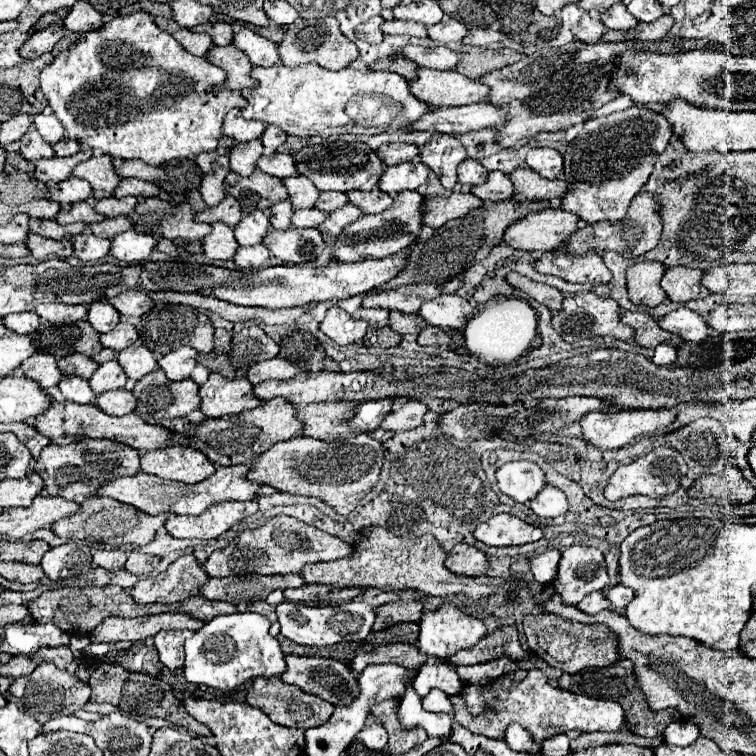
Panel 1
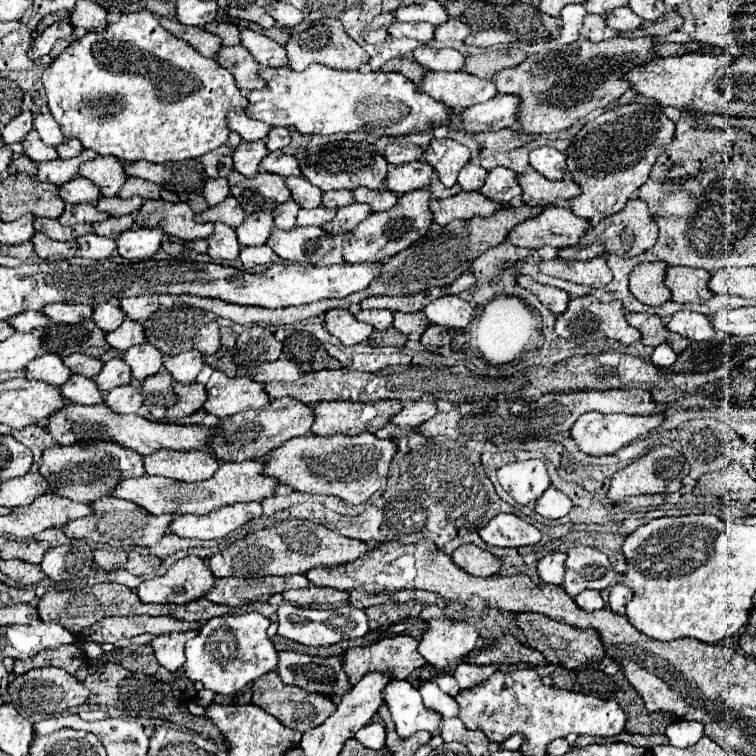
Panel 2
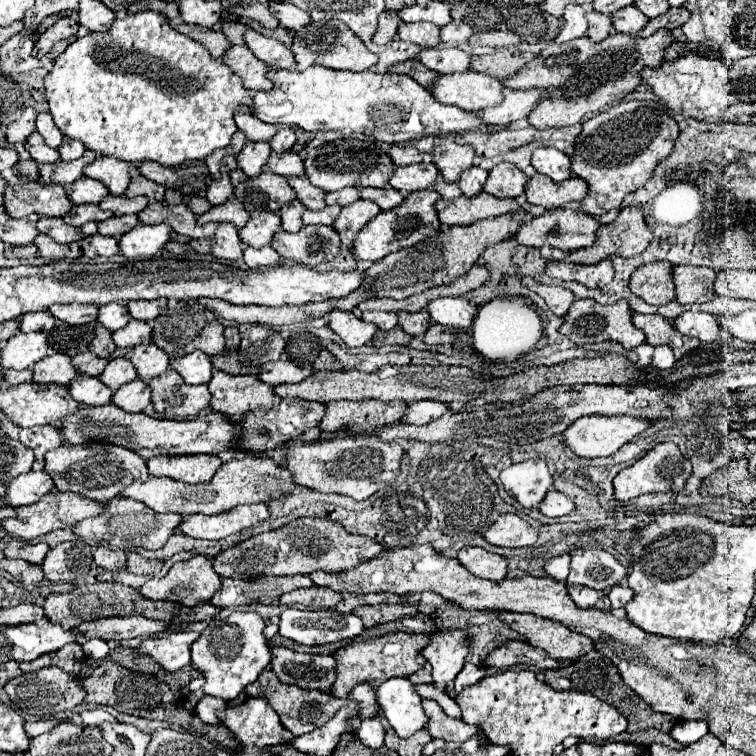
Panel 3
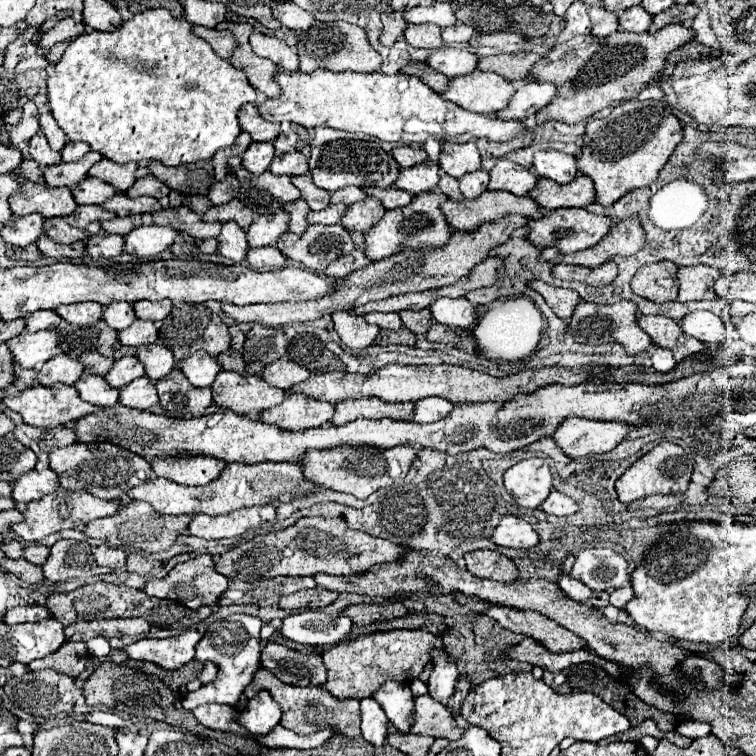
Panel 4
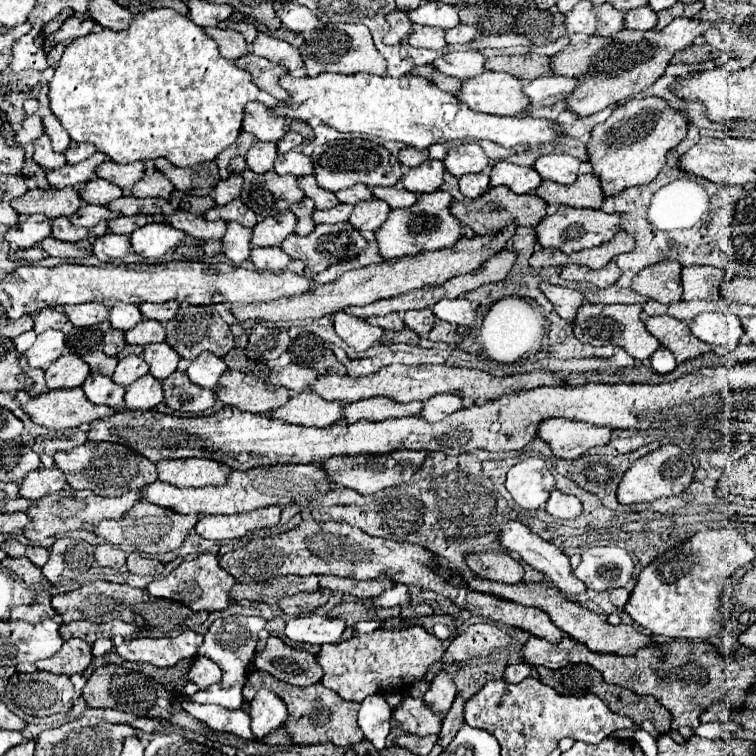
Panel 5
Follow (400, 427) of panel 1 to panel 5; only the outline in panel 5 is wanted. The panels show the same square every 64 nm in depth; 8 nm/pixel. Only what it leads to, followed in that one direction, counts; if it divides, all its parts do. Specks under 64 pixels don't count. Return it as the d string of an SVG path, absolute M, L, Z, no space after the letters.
M440 394L440 396L432 396L426 402L422 402L422 410L420 410L420 418L428 420L428 422L436 422L446 418L448 414L456 412L464 408L464 402L458 396L452 394Z

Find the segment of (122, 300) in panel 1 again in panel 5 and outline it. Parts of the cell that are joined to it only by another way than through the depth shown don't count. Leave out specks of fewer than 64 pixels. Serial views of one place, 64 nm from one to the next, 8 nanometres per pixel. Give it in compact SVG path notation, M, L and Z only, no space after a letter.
M142 302L140 306L140 314L144 318L150 318L150 320L158 320L158 322L168 322L176 312L178 312L178 306L174 302L166 302L166 304L152 304L152 302Z

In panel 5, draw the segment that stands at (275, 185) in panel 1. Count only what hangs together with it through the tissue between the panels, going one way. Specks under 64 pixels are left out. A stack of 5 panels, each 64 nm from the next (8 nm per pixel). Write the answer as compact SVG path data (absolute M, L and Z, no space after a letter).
M246 168L242 172L242 178L244 178L244 186L240 198L260 218L274 216L276 212L284 212L288 210L290 204L304 198L304 192L298 188L296 178L290 174L280 176L274 170L256 174Z

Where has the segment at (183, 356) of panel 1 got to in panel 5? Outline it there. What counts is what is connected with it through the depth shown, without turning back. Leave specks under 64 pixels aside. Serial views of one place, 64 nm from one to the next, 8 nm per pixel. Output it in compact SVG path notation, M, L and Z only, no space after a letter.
M202 352L198 358L194 358L186 370L188 378L204 388L216 388L220 376L228 370L226 362L214 354Z

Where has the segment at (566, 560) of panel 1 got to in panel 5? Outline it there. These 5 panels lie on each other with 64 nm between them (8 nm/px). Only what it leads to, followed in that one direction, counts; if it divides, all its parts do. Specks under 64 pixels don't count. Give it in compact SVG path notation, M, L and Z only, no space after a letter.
M598 546L582 554L574 576L580 578L590 590L614 590L626 586L634 576L634 562L624 548Z

